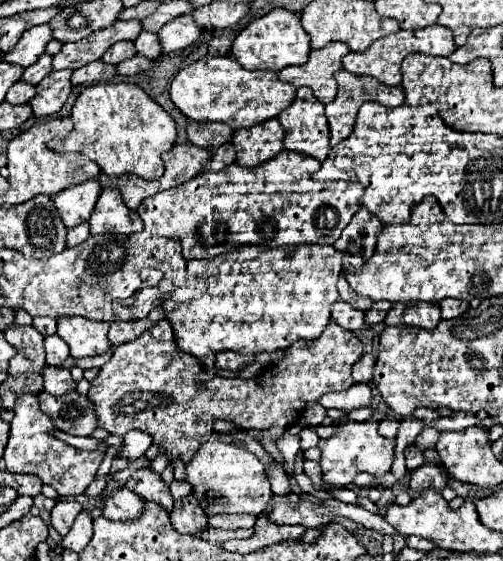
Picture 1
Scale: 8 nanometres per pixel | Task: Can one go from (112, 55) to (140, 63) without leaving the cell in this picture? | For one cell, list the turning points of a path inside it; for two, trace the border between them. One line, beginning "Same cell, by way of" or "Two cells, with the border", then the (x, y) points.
Two cells, with the border (116, 66), (119, 63), (122, 63), (123, 61), (126, 61), (127, 59), (134, 57), (136, 54)

